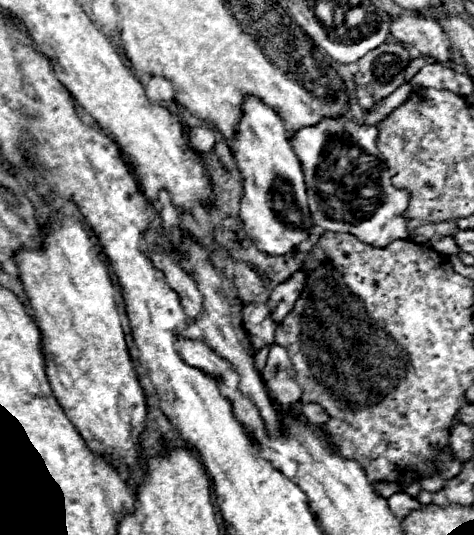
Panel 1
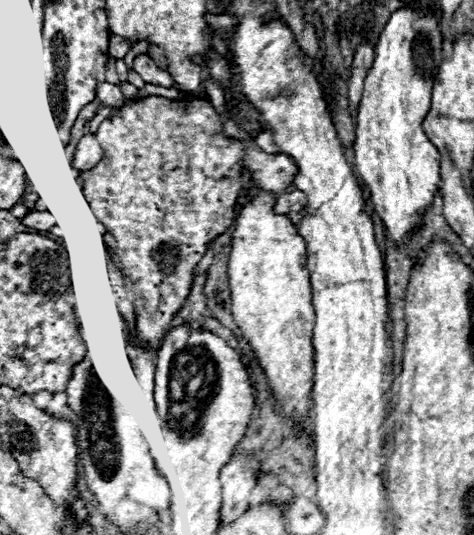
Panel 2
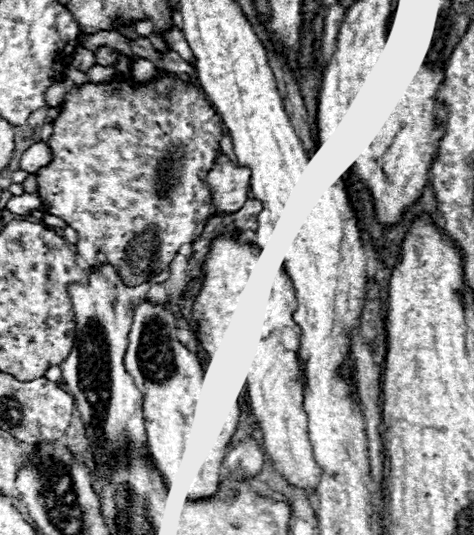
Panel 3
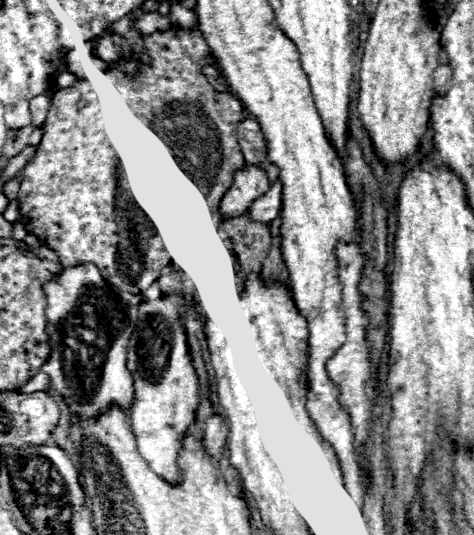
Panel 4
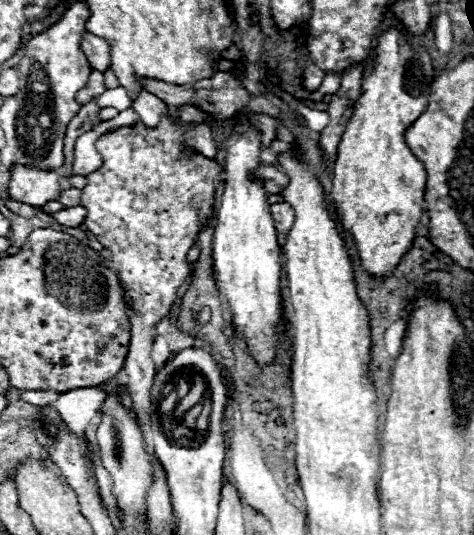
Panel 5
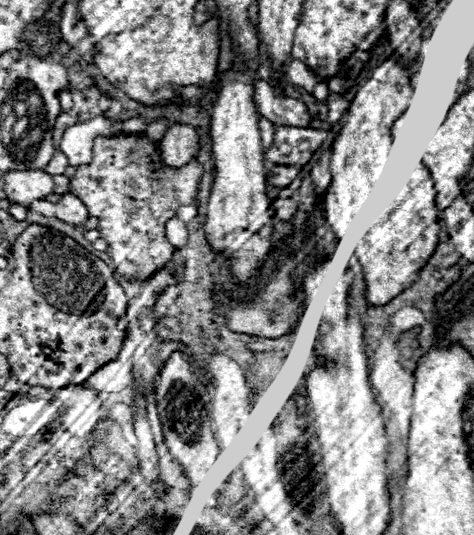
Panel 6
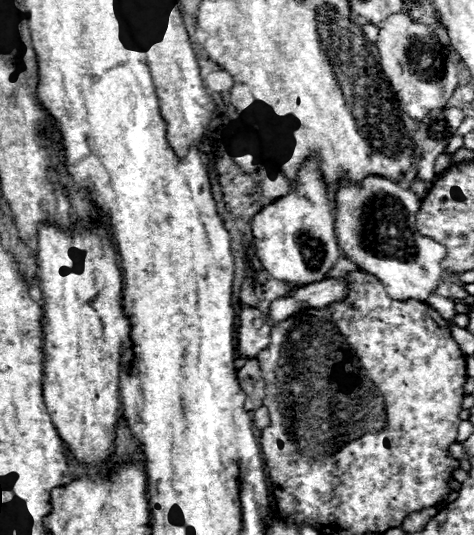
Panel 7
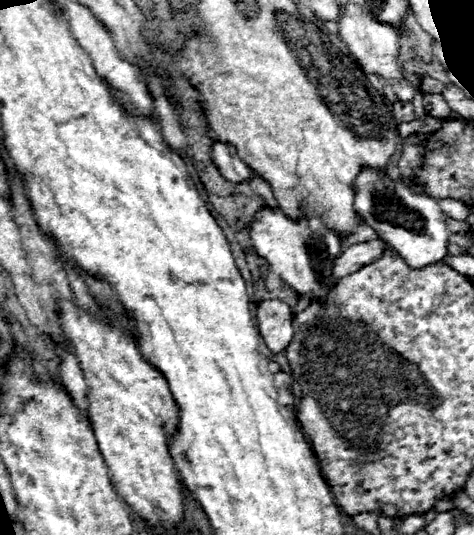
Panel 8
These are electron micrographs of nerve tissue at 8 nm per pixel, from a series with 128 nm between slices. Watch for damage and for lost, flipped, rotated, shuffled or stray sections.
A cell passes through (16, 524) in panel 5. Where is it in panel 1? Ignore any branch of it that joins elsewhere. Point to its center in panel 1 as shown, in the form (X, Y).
(467, 50)

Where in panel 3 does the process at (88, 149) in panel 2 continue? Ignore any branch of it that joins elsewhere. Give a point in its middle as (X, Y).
(39, 156)

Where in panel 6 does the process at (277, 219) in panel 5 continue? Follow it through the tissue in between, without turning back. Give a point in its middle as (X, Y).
(286, 208)

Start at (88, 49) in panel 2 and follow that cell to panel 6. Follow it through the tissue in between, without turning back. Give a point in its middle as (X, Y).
(18, 123)

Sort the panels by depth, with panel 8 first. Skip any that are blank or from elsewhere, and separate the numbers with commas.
8, 7, 1, 4, 3, 2, 5, 6

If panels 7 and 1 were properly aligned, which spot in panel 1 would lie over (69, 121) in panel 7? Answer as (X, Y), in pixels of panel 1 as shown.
(33, 177)

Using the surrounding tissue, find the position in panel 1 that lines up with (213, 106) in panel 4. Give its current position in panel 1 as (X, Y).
(328, 396)

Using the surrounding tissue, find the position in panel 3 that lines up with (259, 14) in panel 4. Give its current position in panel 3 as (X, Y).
(228, 16)

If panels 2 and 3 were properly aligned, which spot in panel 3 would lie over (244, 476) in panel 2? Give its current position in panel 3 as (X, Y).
(243, 486)

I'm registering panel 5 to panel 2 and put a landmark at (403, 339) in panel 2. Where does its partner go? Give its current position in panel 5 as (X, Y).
(381, 348)

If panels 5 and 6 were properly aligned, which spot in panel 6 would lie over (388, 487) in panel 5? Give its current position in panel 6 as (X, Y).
(403, 496)

